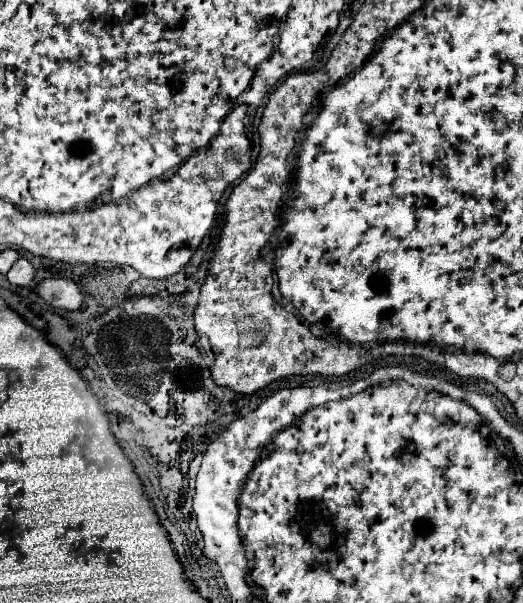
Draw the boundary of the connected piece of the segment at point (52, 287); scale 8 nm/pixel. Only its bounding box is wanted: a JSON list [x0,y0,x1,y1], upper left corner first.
[36,278,82,310]

